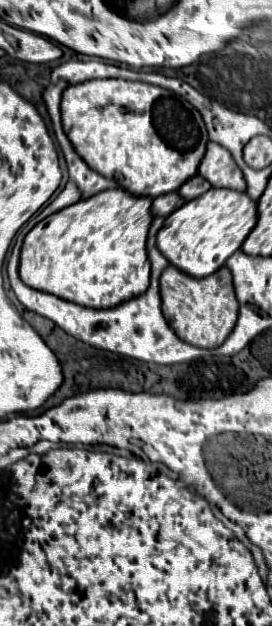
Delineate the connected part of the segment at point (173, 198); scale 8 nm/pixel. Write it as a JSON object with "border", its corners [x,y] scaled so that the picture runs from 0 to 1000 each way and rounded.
{"border":[[[625,307],[625,310],[603,310],[603,313],[581,313],[566,316],[559,323],[559,342],[566,345],[625,345],[640,335],[654,335],[684,319],[654,310],[654,307]]]}

